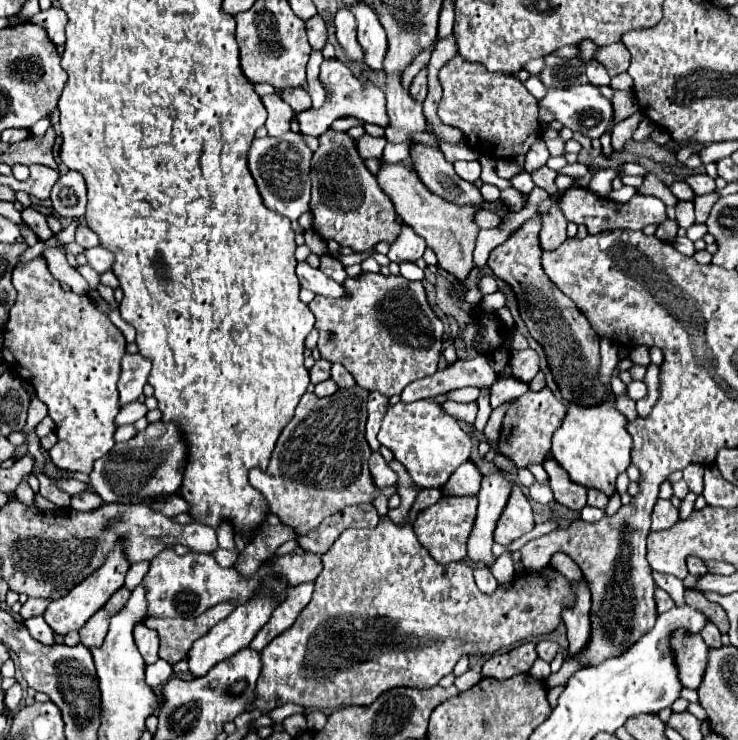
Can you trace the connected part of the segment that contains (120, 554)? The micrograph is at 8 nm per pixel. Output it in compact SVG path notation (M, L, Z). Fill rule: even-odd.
M119 540L119 542L115 544L113 552L109 552L105 564L101 564L101 568L97 568L97 572L93 572L93 576L87 576L87 578L85 578L81 584L77 584L67 596L63 596L63 598L59 598L59 600L53 600L53 602L47 606L47 610L45 610L45 614L43 614L45 622L53 628L55 634L61 634L61 636L65 636L65 634L71 632L71 630L79 630L99 608L103 608L103 604L111 598L111 594L115 594L115 592L123 586L123 580L125 580L125 574L127 574L129 566L131 566L131 564L129 564L129 560L127 560L127 556L125 556L125 542Z

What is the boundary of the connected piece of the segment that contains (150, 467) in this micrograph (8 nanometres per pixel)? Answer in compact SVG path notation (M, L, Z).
M153 422L135 438L123 444L115 444L111 452L95 462L91 472L91 486L105 502L127 504L135 502L141 496L157 496L157 494L173 494L179 490L183 480L183 470L187 464L187 448L185 436L181 436L181 428L169 422Z

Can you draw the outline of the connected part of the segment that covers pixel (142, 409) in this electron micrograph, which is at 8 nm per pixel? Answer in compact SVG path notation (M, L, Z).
M135 400L133 404L127 404L121 408L121 412L117 414L117 424L135 424L139 418L143 418L147 414L147 406L139 400Z

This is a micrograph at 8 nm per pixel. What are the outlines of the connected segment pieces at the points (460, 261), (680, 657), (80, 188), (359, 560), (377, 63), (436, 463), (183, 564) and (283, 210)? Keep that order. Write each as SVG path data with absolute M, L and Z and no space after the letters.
M381 156L379 164L381 166L379 166L379 172L375 178L377 178L381 190L393 202L393 208L399 214L399 218L403 220L403 224L413 228L413 232L425 240L427 248L431 248L437 254L439 268L453 274L457 280L465 282L469 272L475 268L473 250L475 250L475 240L479 234L475 214L481 208L473 208L473 204L457 206L457 204L451 204L451 202L443 200L441 196L429 192L429 188L425 188L425 184L419 180L417 172L411 170L409 166L405 166L403 162L391 164L391 162L385 162Z
M677 634L673 636L673 654L679 668L679 680L685 688L697 690L701 684L701 676L705 672L707 662L707 644L699 634Z
M69 170L67 174L61 174L55 186L51 188L51 202L55 214L63 218L79 218L85 214L87 204L87 188L85 180L79 172Z
M381 518L379 526L369 528L369 530L359 530L359 528L349 528L345 530L335 544L321 556L323 560L323 572L315 580L315 592L307 608L301 612L299 620L281 636L273 638L271 644L261 652L261 662L263 670L257 680L257 700L253 702L253 708L261 710L263 714L269 714L275 706L283 706L287 702L301 704L309 710L325 710L325 708L345 708L345 706L369 706L377 700L379 694L391 688L399 686L409 686L409 688L431 688L435 686L443 676L451 674L459 658L465 656L477 656L477 654L495 654L503 648L515 646L521 640L527 640L531 636L541 636L541 634L551 634L559 624L561 624L561 610L569 608L575 604L575 594L571 590L571 582L559 574L553 568L541 568L541 570L521 570L519 574L513 576L511 582L497 586L497 592L493 594L483 594L473 580L473 568L463 564L463 562L451 562L451 564L439 564L431 558L427 548L421 546L417 540L413 526L395 526L389 518Z
M359 2L349 8L357 18L357 40L365 52L365 64L373 70L383 70L383 58L387 52L387 36L373 10Z
M417 400L411 404L397 402L389 406L381 422L379 442L393 452L395 460L407 468L413 482L421 488L445 486L449 476L471 456L471 436L463 432L459 422L435 400Z
M165 548L151 560L143 584L149 590L147 602L151 616L193 618L219 602L231 602L233 606L247 604L257 594L257 588L261 588L261 576L265 576L265 564L253 576L243 576L233 566L221 568L211 554L187 552L185 556L177 556L173 548Z
M285 132L285 136L265 136L255 138L249 150L249 170L257 182L263 202L269 210L297 220L301 214L309 212L309 192L311 192L311 156L313 152L305 144L301 134Z

